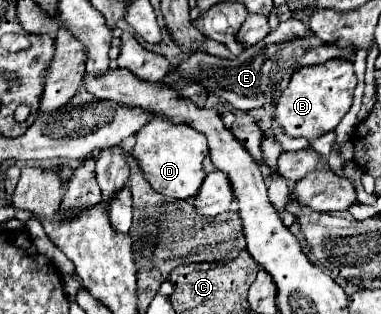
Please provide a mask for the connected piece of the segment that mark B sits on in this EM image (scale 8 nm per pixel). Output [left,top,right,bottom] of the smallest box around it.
[276,59,356,141]

